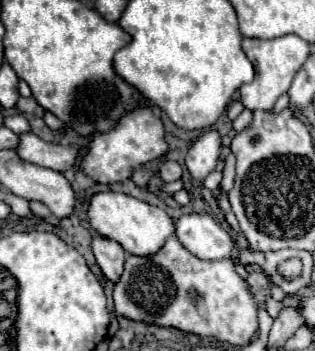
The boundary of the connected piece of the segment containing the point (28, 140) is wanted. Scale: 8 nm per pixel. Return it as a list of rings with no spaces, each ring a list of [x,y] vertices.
[[[22,133],[16,153],[24,161],[30,161],[34,165],[48,167],[48,169],[64,173],[78,163],[80,147],[76,147],[76,145],[54,145],[54,143],[42,141],[34,133]]]

